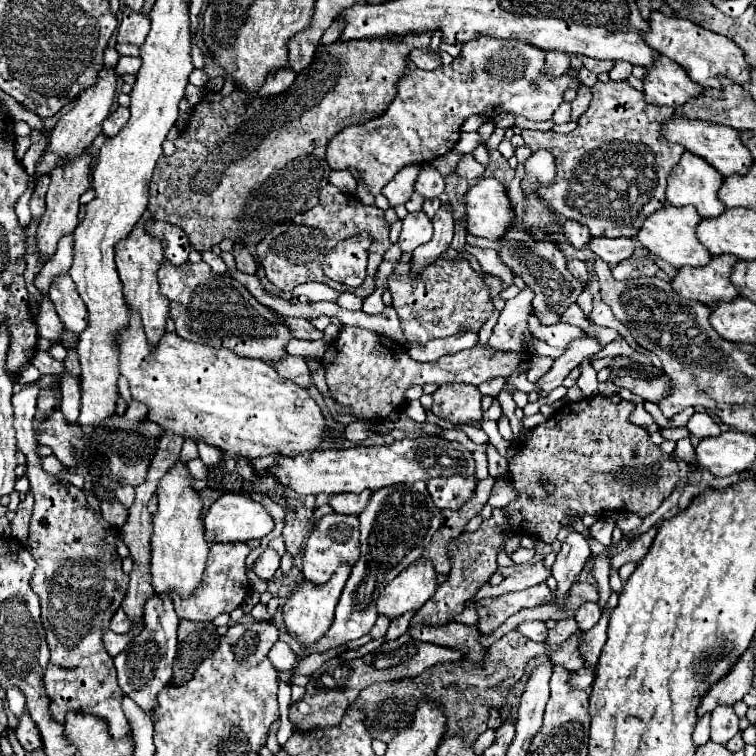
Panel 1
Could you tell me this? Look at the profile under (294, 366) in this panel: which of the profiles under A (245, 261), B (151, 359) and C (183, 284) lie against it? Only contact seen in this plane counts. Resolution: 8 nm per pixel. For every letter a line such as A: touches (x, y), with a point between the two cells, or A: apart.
A: apart
B: touches (286, 378)
C: touches (279, 361)

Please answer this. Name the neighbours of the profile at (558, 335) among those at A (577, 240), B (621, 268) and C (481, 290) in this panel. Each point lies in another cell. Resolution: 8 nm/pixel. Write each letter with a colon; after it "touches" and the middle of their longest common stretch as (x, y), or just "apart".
A: apart
B: apart
C: apart

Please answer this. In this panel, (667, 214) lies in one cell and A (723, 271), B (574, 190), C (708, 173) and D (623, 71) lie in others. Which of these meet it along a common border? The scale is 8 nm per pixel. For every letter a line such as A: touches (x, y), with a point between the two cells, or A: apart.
A: touches (696, 266)
B: touches (646, 218)
C: touches (685, 206)
D: apart

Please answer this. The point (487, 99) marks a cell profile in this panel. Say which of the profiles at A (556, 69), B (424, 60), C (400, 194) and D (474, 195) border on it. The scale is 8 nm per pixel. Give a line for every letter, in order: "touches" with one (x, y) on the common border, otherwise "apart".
A: touches (542, 69)
B: touches (429, 69)
C: touches (395, 174)
D: apart

